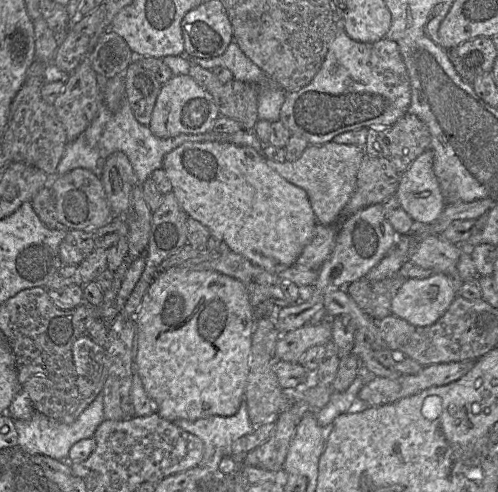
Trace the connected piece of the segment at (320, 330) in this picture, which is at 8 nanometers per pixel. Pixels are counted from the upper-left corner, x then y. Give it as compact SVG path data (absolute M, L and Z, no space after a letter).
M328 319L308 323L295 330L281 333L276 343L275 359L298 362L301 355L312 346L322 346L332 340L332 329Z

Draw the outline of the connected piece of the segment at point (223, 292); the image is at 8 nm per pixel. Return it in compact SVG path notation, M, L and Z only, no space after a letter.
M172 267L157 273L145 292L140 307L134 316L134 339L132 361L143 384L147 396L153 401L156 413L163 419L175 423L178 420L195 421L210 416L228 417L236 414L244 400L249 360L251 354L254 318L246 287L233 277L210 270L193 270L185 267Z

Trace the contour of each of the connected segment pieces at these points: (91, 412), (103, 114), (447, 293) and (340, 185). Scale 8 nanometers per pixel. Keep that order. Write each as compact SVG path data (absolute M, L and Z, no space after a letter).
M102 391L70 424L60 423L37 411L29 420L14 420L18 433L18 449L26 455L43 455L58 461L67 461L70 448L78 441L93 437L97 427L105 420Z
M102 96L102 104L100 105L98 113L96 117L92 120L90 125L87 127L87 129L75 141L66 143L63 154L56 167L56 173L54 176L61 176L76 168L85 168L92 171L98 177L101 177L103 166L107 157L115 152L120 151L128 157L132 165L134 174L136 175L137 181L139 184L141 184L150 178L153 171L162 168L163 159L170 151L186 142L202 141L229 142L239 146L251 147L260 153L263 148L263 143L258 139L258 137L254 134L252 130L240 130L233 134L213 132L207 132L204 134L180 134L172 138L161 139L153 135L148 126L140 124L135 119L133 111L125 97L122 100L122 105L119 110L113 113L103 103Z
M445 273L408 278L392 297L391 314L415 326L430 326L445 313L457 296Z
M330 141L321 145L309 145L293 162L267 160L267 165L288 182L302 188L308 196L317 223L329 225L338 220L352 196L356 187L357 171L365 155L363 147Z

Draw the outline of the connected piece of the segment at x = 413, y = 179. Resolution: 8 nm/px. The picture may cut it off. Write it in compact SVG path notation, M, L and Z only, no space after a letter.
M426 149L401 174L395 197L416 225L428 225L440 216L446 204L434 172L431 149Z

